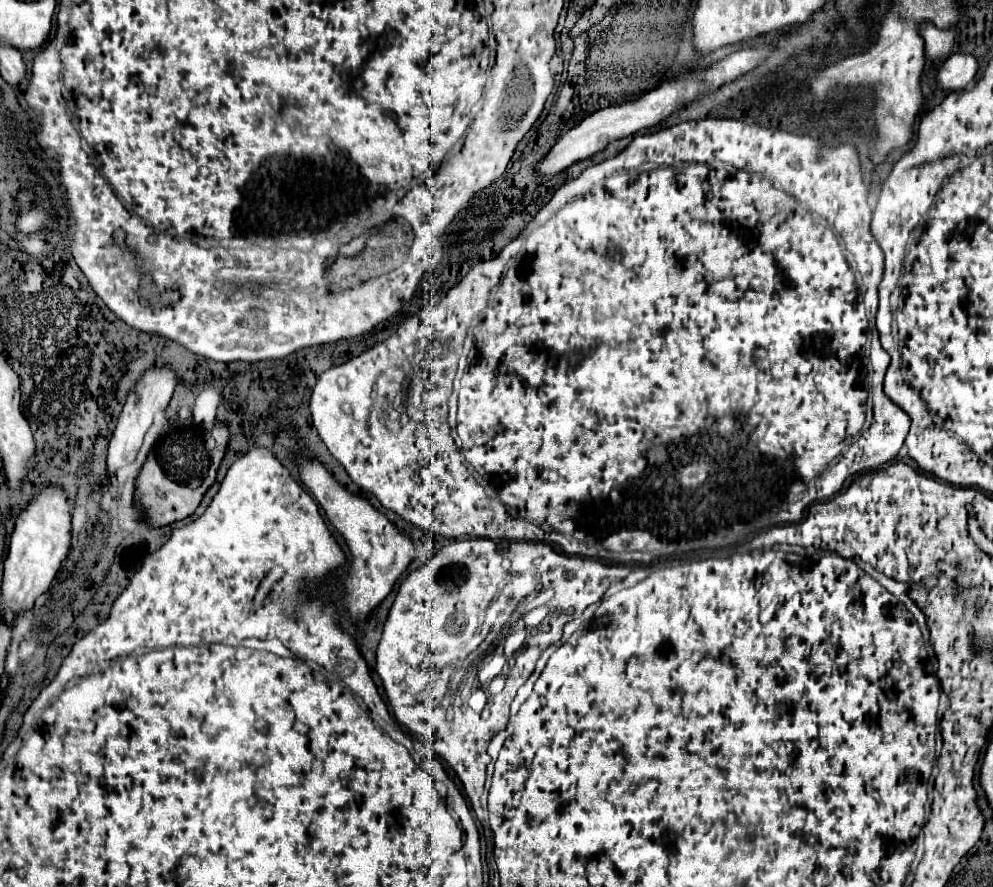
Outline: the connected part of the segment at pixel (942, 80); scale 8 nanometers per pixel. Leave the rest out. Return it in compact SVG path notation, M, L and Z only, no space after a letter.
M951 55L943 67L937 71L937 85L943 91L961 91L965 89L977 75L977 61L973 55Z

